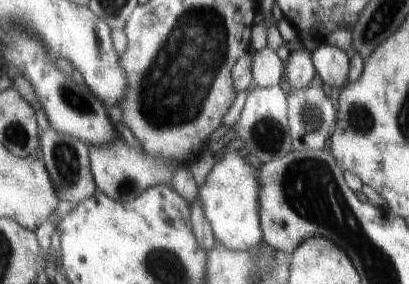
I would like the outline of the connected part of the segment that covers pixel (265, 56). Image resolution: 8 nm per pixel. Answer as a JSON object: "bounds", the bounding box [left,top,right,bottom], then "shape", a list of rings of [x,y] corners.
{"bounds":[252,47,286,88],"shape":[[[269,47],[256,52],[252,68],[252,75],[256,88],[271,88],[279,86],[285,79],[286,65],[281,63],[279,55]]]}

